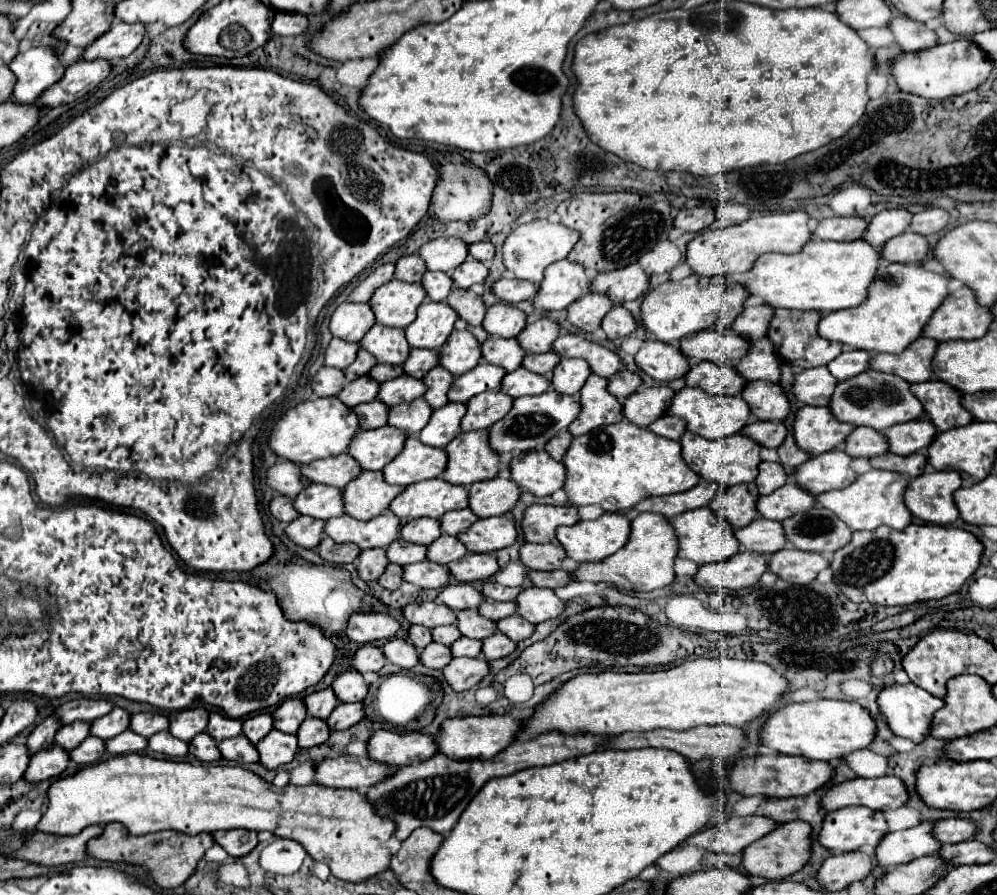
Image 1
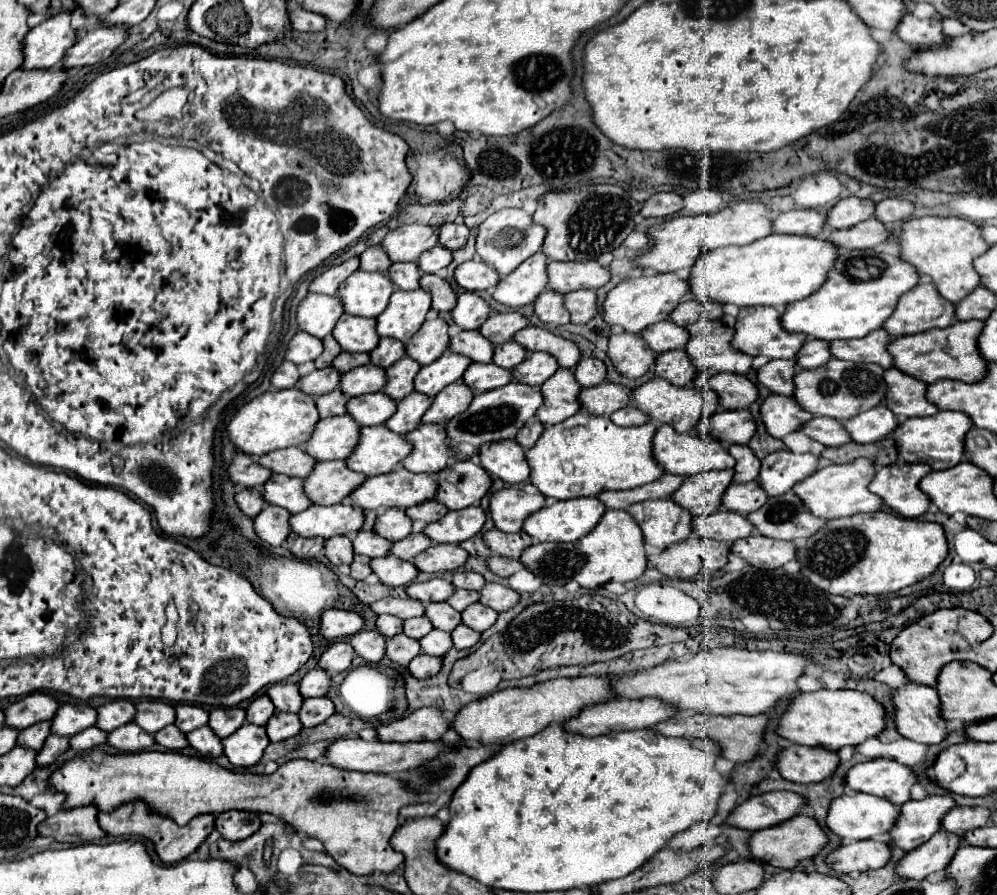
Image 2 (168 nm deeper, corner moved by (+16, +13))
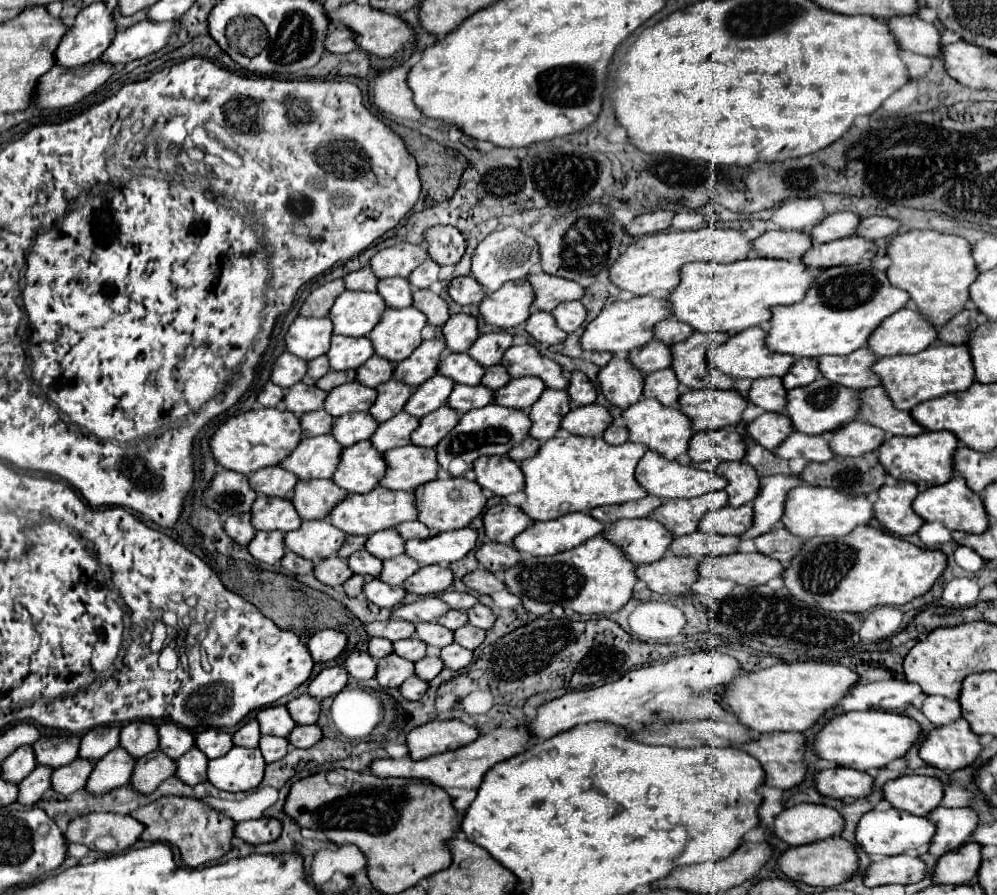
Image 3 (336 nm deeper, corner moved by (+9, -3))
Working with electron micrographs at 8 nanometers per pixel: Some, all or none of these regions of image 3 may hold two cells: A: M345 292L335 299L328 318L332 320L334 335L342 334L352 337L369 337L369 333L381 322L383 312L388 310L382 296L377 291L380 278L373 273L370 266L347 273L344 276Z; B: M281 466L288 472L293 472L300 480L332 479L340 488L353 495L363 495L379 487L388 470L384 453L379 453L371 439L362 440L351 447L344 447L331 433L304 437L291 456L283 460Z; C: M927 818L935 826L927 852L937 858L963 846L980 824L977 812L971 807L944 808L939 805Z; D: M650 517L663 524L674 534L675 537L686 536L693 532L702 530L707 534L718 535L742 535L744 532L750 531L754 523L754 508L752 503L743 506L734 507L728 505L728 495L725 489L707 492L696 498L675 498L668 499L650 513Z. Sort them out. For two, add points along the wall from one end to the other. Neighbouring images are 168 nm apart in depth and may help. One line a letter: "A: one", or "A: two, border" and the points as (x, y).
A: two, border (346, 289), (361, 290), (376, 291)
B: two, border (344, 447), (340, 453), (340, 461), (332, 479)
C: one
D: two, border (728, 505), (709, 511), (700, 520), (698, 529)

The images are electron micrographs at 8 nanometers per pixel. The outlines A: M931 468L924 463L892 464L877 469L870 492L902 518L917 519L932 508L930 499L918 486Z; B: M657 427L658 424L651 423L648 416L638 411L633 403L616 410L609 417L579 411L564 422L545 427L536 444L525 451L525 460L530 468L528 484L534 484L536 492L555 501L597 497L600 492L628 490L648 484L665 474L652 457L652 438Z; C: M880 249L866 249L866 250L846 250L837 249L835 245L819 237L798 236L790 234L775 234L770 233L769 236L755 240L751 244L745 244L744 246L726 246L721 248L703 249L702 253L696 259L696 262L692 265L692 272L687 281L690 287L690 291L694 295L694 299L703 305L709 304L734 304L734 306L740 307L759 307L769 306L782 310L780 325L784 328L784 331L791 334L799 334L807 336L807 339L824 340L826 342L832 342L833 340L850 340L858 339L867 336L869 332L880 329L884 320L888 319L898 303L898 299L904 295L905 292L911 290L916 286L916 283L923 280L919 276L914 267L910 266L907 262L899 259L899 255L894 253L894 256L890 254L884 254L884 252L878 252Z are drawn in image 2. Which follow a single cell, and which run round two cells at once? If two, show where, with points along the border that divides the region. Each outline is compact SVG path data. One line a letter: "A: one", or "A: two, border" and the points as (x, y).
A: one
B: two, border (609, 416), (617, 425), (621, 426), (640, 425), (649, 421)
C: two, border (838, 250), (825, 281), (809, 295), (790, 302), (782, 310)

